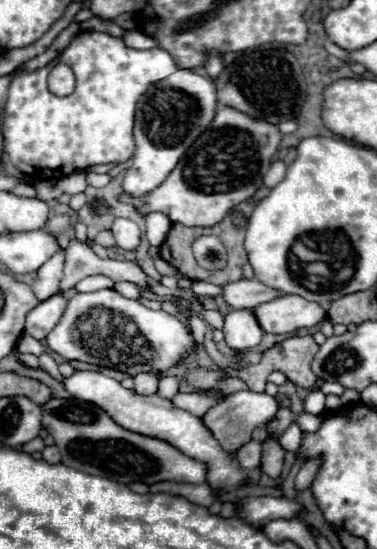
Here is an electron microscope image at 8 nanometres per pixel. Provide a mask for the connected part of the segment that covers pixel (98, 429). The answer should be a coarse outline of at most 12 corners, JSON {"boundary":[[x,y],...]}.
{"boundary":[[48,399],[42,427],[72,469],[120,483],[206,481],[206,465],[122,429]]}

